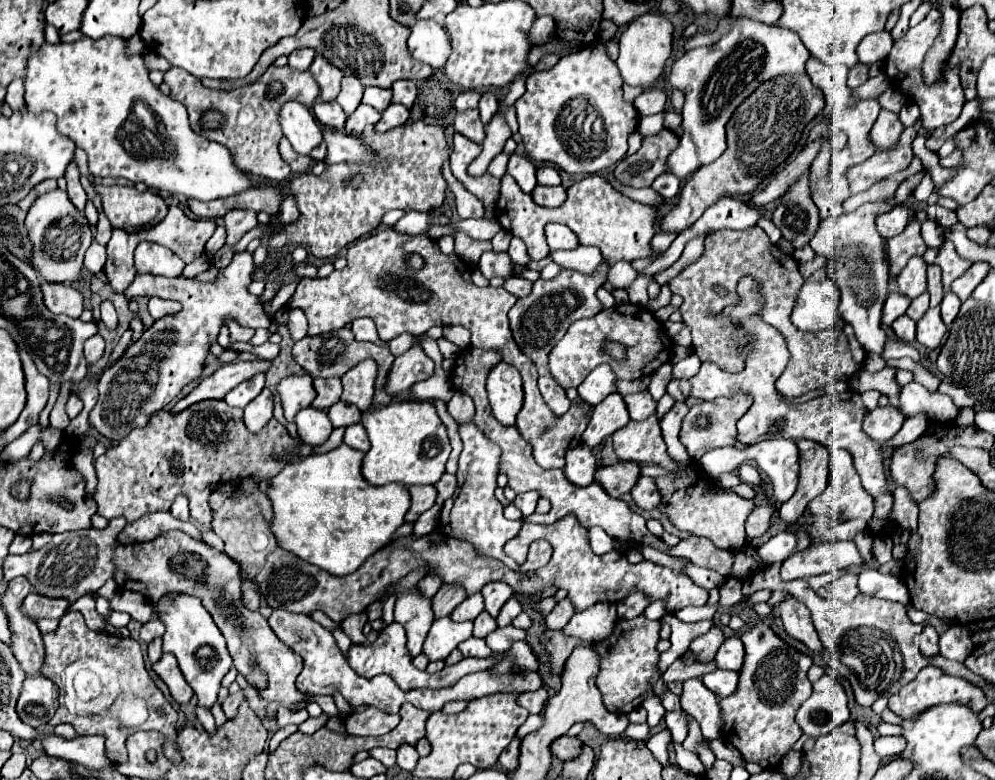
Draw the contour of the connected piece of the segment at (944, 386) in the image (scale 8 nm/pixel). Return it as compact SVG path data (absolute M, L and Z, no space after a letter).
M940 383L938 391L950 395L956 407L972 407L972 405L978 403L978 401L972 397L972 393L970 393L968 389L964 389L964 387L956 387L956 385L950 385L950 383Z

